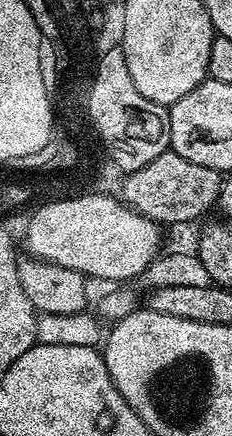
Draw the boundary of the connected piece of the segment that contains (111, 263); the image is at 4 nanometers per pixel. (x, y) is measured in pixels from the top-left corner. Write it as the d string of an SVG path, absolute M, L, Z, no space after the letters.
M89 199L74 203L58 203L58 207L45 207L42 215L34 219L34 227L28 232L28 245L34 247L36 258L56 265L64 265L64 269L76 269L87 277L95 275L98 279L120 279L116 281L137 280L142 272L160 255L158 246L162 243L159 224L152 219L145 219L139 211L134 211L122 202L111 199Z

